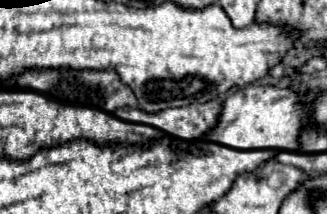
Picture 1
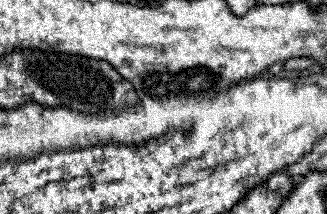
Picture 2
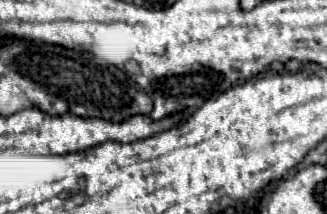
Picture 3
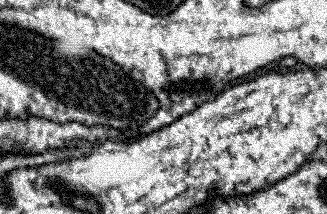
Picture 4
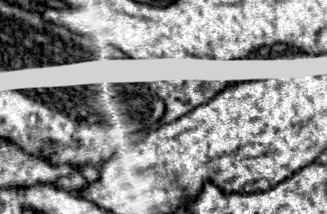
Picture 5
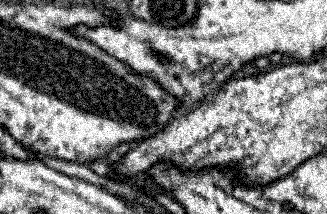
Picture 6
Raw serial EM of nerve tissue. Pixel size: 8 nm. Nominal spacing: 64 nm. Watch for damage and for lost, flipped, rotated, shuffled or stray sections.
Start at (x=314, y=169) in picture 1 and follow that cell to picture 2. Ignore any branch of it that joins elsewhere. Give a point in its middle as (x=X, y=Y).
(x=321, y=158)

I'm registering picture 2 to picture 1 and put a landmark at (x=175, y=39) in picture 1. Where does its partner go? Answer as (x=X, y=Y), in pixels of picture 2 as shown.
(x=172, y=34)

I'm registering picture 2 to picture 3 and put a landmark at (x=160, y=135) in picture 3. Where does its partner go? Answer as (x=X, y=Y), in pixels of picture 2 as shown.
(x=164, y=133)

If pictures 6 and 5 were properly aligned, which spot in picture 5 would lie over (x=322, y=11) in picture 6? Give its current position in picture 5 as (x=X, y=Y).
(x=320, y=0)

